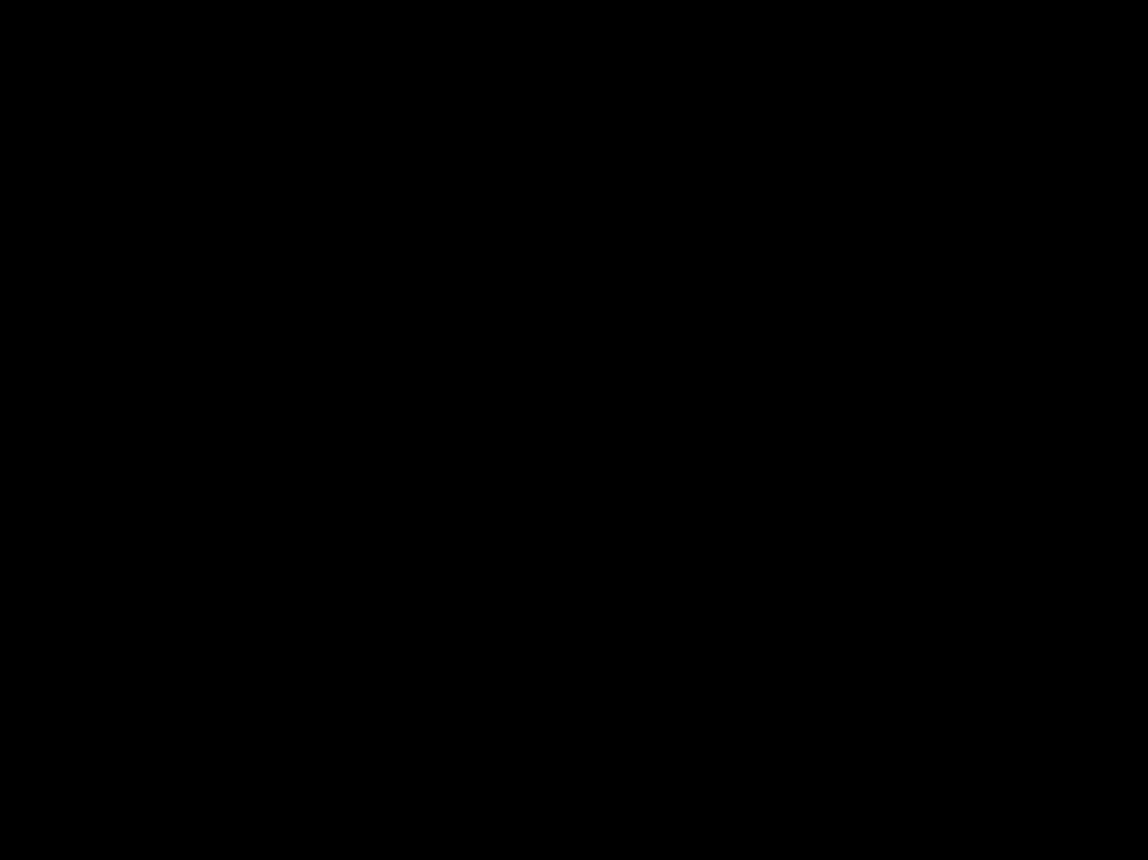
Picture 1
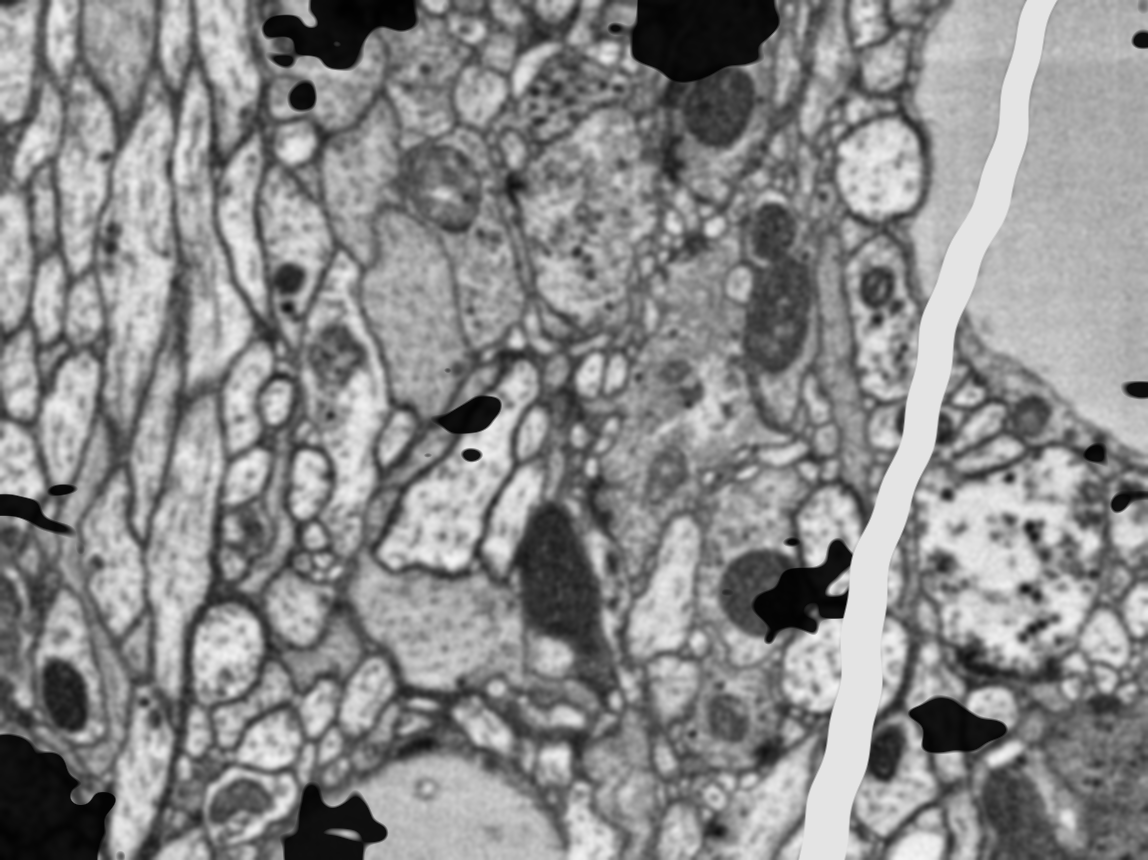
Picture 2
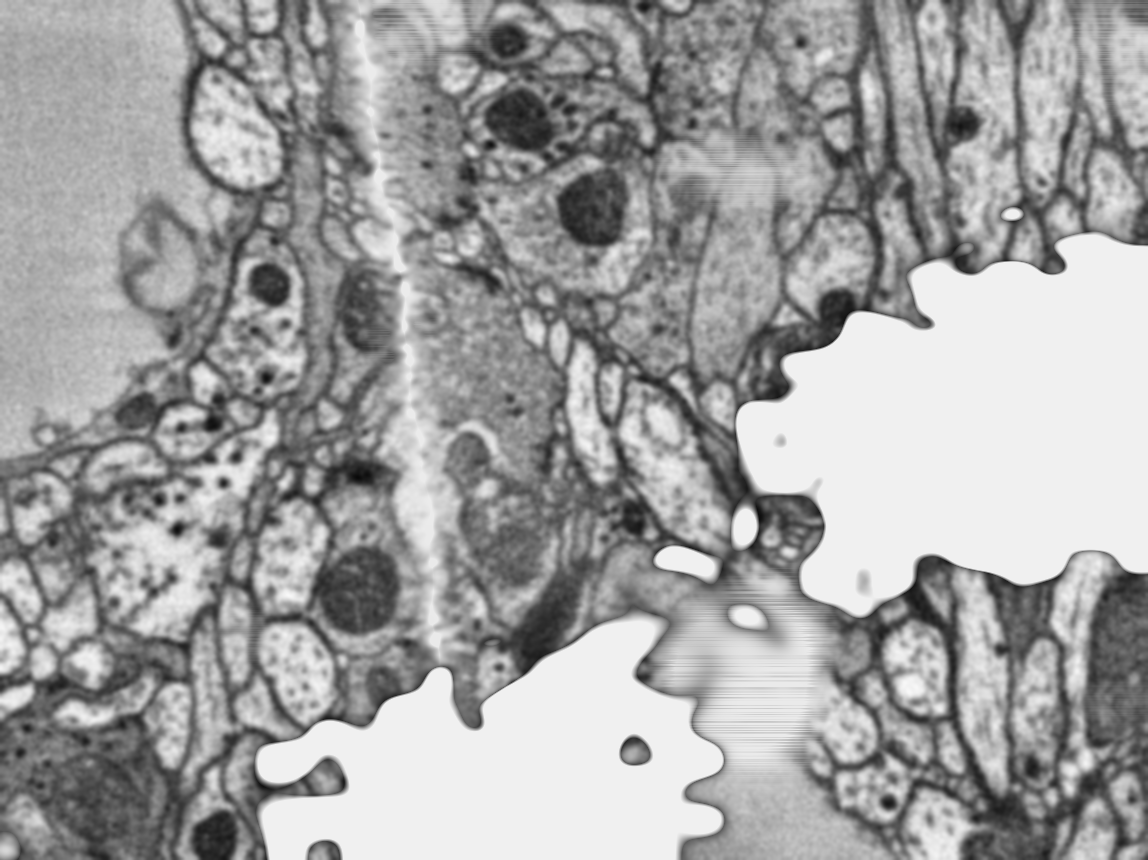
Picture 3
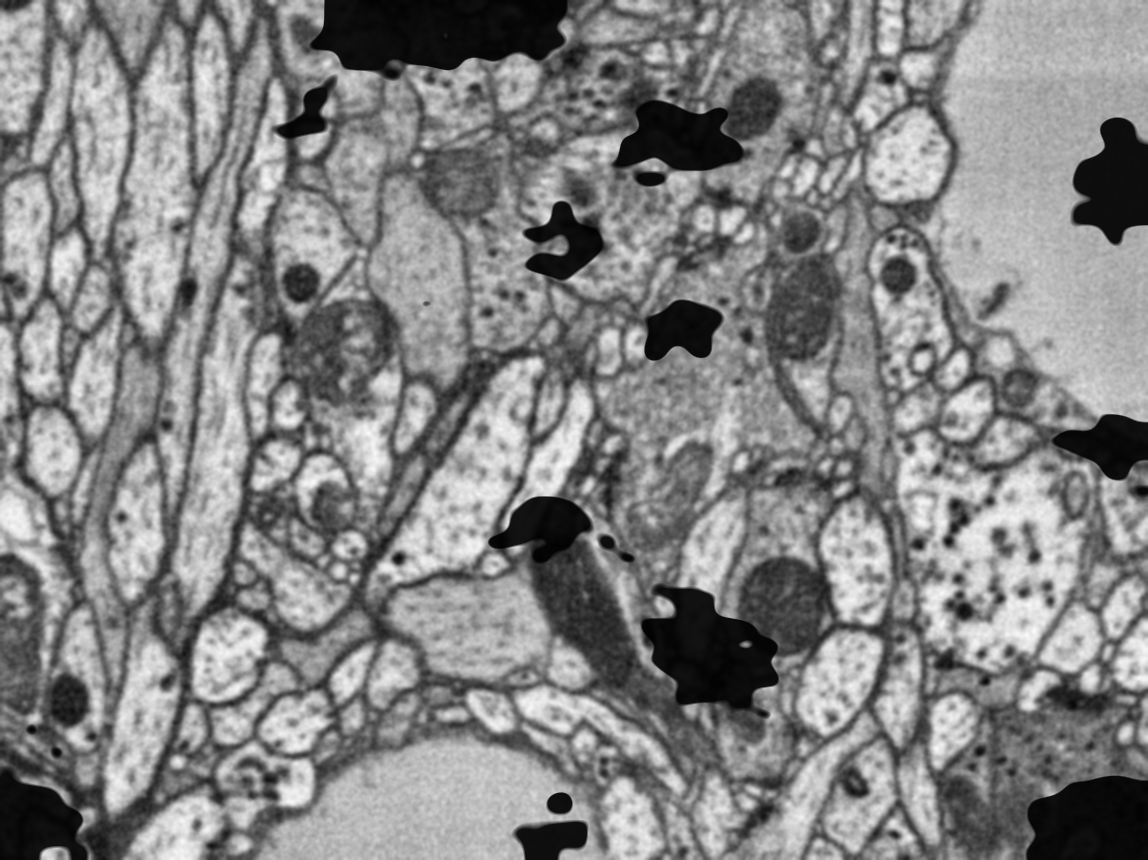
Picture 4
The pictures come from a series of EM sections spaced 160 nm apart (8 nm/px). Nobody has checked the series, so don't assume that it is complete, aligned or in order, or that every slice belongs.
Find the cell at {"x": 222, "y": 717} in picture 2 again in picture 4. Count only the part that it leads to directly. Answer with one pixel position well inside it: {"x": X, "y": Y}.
{"x": 233, "y": 725}

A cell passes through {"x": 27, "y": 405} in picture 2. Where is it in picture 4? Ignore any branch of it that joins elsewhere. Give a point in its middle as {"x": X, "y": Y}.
{"x": 42, "y": 379}

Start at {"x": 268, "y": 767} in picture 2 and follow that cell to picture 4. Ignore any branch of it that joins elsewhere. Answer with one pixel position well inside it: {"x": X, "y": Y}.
{"x": 295, "y": 721}

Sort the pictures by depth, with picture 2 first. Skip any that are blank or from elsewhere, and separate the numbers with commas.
2, 4, 3

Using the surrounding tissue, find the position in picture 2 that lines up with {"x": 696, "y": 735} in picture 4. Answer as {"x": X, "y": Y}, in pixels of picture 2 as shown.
{"x": 673, "y": 721}

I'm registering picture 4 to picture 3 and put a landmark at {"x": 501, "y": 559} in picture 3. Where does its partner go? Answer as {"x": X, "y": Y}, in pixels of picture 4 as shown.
{"x": 641, "y": 567}

